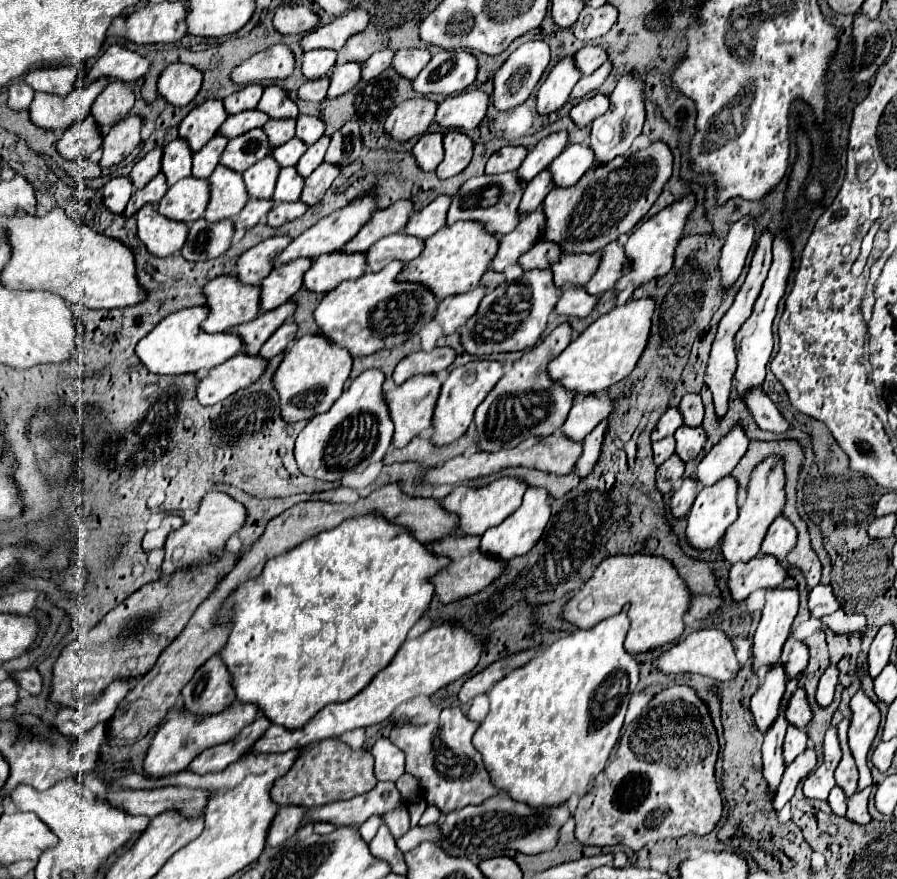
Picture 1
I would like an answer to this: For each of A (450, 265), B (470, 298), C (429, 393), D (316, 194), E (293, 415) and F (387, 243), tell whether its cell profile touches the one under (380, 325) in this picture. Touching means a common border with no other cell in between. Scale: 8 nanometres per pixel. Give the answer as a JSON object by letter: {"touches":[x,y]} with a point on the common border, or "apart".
{"A":{"touches":[415,283]},"B":{"touches":[434,310]},"C":"apart","D":"apart","E":{"touches":[336,343]},"F":{"touches":[385,265]}}

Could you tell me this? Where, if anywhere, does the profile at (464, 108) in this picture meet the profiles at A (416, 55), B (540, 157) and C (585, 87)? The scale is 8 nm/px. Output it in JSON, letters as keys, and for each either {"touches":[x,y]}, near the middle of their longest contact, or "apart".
{"A":"apart","B":"apart","C":"apart"}

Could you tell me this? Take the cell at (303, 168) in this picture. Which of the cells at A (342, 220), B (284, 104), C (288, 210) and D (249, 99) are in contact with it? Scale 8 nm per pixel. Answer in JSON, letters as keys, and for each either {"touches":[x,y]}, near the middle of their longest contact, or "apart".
{"A":"apart","B":"apart","C":"apart","D":"apart"}

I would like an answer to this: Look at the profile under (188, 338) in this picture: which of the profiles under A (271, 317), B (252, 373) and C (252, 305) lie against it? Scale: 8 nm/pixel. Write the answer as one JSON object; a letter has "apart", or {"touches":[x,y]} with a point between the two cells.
{"A":{"touches":[237,335]},"B":{"touches":[221,363]},"C":{"touches":[204,319]}}

